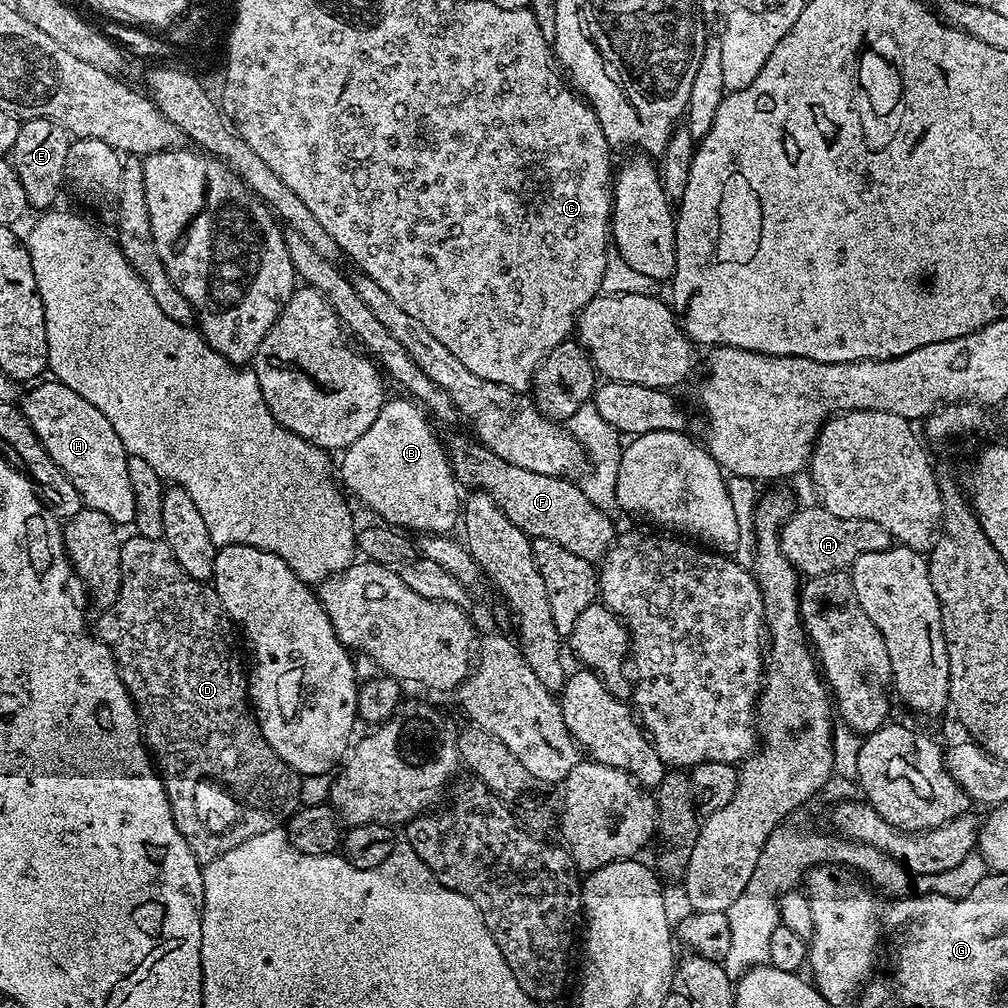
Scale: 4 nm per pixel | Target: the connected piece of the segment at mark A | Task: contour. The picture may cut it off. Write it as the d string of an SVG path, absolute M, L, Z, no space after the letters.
M819 506L801 507L793 511L780 529L782 554L797 572L808 578L851 569L852 563L862 558L862 554L874 554L893 547L893 544L892 535L882 530L878 522L862 518L838 518Z

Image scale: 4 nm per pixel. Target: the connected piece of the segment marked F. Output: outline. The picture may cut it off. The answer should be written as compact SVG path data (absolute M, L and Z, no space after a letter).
M456 440L452 445L449 443L446 448L452 473L465 489L468 487L468 490L485 492L499 506L502 514L510 522L514 522L514 526L518 526L518 530L522 530L528 537L554 542L562 546L562 550L570 550L570 554L589 562L599 562L604 559L604 553L612 545L618 532L617 529L612 529L612 522L607 517L609 515L586 498L584 489L579 483L562 476L534 474L534 470L522 470L522 466L510 466L510 462L498 458L498 454L494 454L483 444L468 440Z

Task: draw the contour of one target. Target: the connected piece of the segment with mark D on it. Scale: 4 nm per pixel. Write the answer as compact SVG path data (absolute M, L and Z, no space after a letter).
M139 534L125 539L120 546L120 585L118 586L118 598L110 607L99 613L94 624L94 632L98 639L106 645L114 662L118 666L118 674L126 686L132 705L136 707L136 717L140 719L140 735L144 738L144 747L148 749L153 761L155 771L164 784L166 798L170 804L172 817L182 834L186 838L186 846L195 854L197 861L207 862L226 854L226 850L234 850L247 840L256 840L267 832L272 832L276 827L283 825L293 815L296 803L300 800L300 784L297 773L278 754L274 754L272 747L266 742L266 738L260 733L260 726L256 722L253 709L250 707L248 694L248 677L246 668L240 665L240 656L232 645L232 631L234 625L224 614L224 607L220 605L220 599L216 589L207 583L190 578L182 566L174 558L167 542L146 538Z

